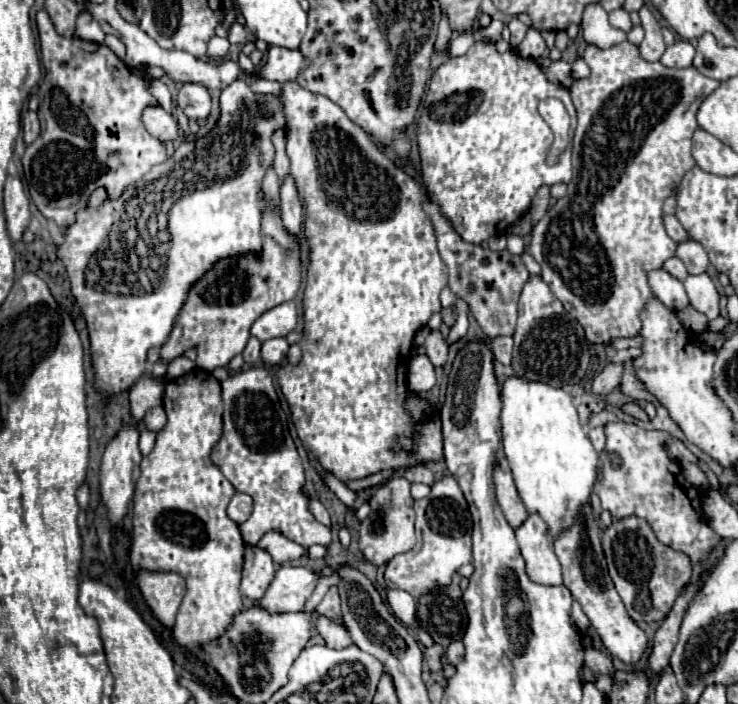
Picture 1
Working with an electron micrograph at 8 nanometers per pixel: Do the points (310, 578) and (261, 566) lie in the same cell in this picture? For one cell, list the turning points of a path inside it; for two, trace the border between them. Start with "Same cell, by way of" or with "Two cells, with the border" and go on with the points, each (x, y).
Two cells, with the border (259, 601), (268, 591), (278, 568)

